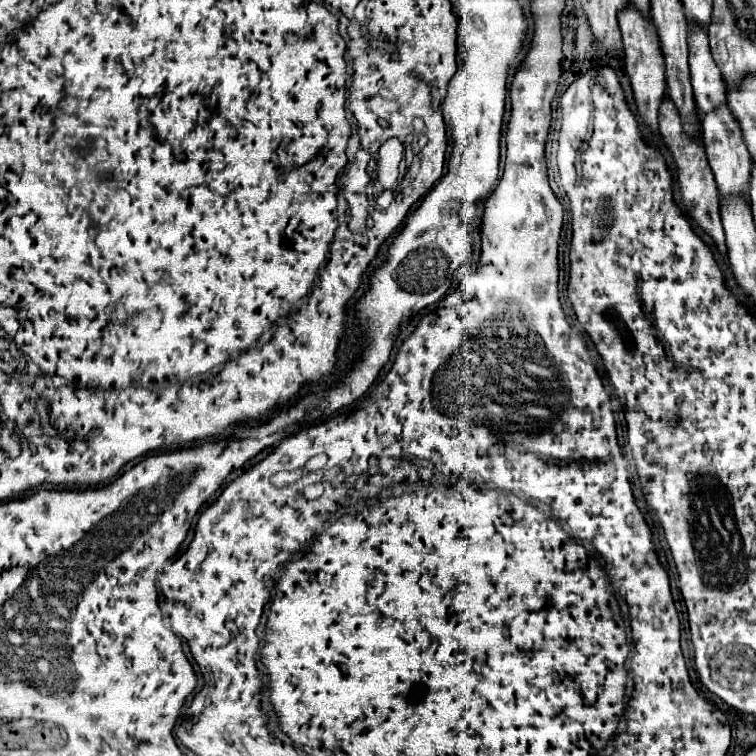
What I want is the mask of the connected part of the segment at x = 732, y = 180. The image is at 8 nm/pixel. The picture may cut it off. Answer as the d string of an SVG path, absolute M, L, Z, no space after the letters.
M720 105L712 113L702 117L702 139L706 147L706 155L710 161L710 167L716 177L716 185L720 195L732 195L732 193L748 193L748 181L750 181L750 165L752 157L748 153L748 147L742 139L742 129L728 109L728 105Z

